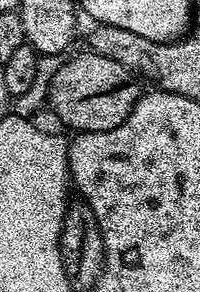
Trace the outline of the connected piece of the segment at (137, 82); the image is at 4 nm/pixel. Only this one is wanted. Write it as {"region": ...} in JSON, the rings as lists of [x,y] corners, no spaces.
{"region":[[[84,49],[72,59],[64,58],[50,75],[47,99],[51,102],[51,111],[75,133],[117,129],[117,125],[133,113],[133,105],[137,105],[141,94],[141,80],[135,72],[121,65],[121,61],[101,57],[101,53],[90,49]]]}

